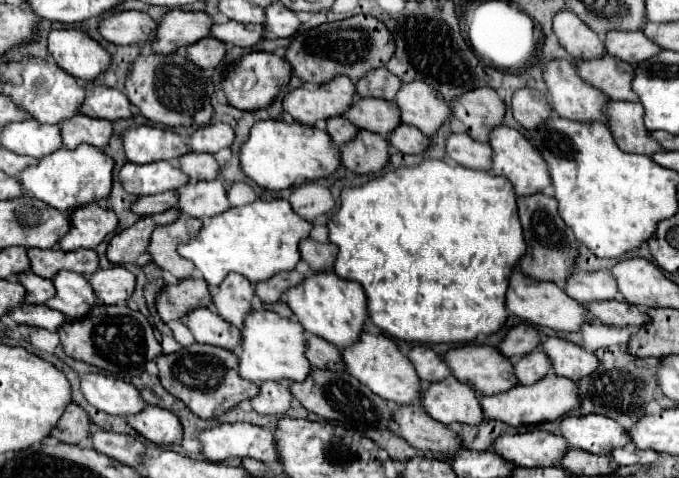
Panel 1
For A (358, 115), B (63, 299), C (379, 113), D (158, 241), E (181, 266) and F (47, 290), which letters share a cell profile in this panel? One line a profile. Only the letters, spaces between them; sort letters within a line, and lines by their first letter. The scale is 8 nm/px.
A C
B
D E
F

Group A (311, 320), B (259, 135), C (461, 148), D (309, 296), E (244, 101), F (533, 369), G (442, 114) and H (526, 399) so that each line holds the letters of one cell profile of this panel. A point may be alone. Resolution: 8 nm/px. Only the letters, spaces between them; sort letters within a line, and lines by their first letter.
A D
B
C
E
F
G
H

